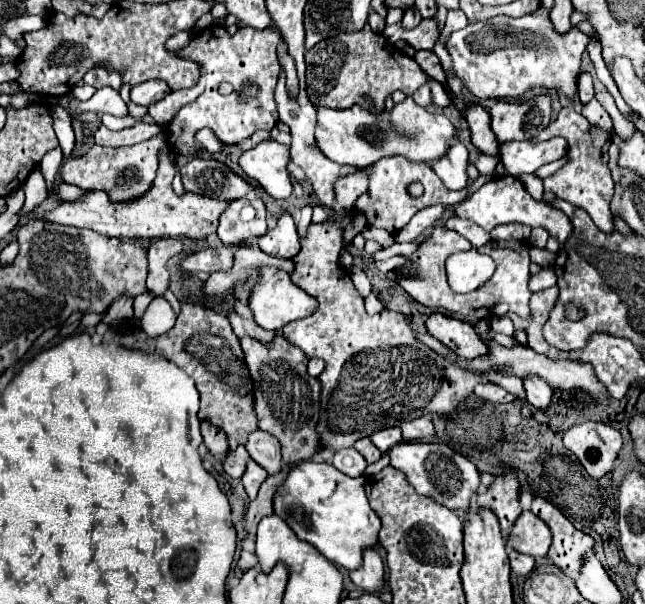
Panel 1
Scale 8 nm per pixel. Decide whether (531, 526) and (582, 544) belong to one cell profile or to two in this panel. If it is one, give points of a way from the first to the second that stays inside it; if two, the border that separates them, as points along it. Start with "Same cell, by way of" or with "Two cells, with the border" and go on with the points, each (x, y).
Two cells, with the border (530, 510), (537, 517), (546, 521), (548, 528), (551, 530), (552, 543), (548, 555)

